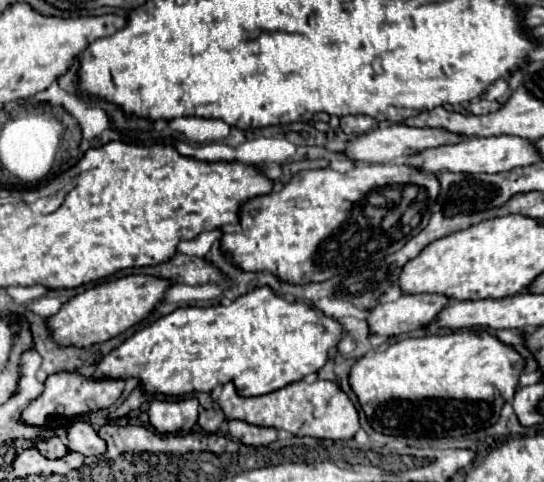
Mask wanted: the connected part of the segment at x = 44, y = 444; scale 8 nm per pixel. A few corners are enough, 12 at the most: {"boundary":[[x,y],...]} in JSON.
{"boundary":[[60,437],[36,441],[34,447],[48,459],[68,453]]}

